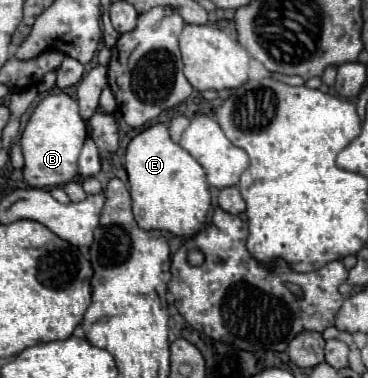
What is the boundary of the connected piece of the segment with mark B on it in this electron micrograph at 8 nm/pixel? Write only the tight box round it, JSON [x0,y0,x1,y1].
[20,93,86,187]

